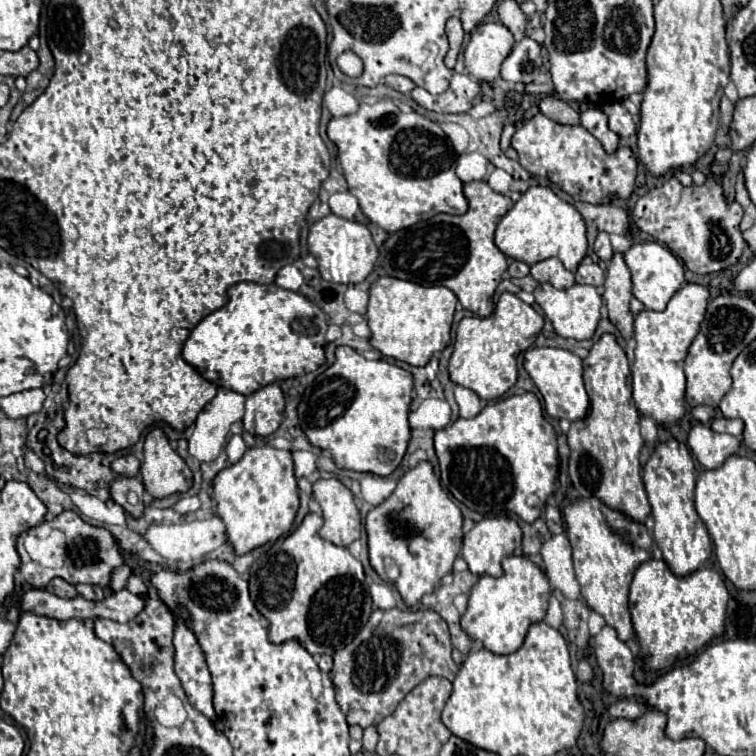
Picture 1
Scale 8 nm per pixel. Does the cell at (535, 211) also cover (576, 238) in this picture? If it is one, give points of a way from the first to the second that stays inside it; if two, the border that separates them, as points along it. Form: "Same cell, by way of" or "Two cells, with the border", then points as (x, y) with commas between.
Same cell, by way of (543, 207), (554, 230), (557, 239)

